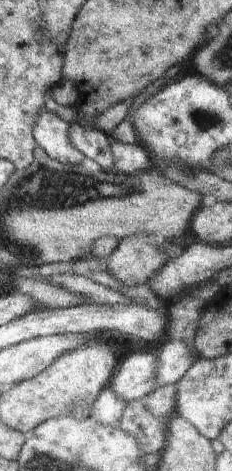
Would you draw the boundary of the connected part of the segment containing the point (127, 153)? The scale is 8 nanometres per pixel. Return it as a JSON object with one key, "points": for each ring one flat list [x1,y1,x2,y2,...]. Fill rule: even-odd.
{"points":[[111,138,110,148,114,159,113,171,117,174,147,172,154,167,149,153,139,143,126,144]]}

